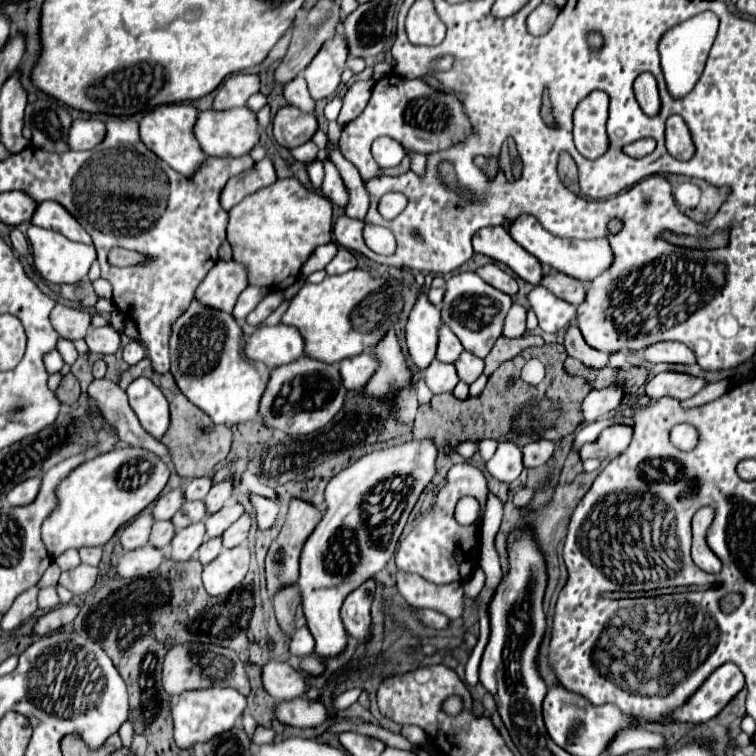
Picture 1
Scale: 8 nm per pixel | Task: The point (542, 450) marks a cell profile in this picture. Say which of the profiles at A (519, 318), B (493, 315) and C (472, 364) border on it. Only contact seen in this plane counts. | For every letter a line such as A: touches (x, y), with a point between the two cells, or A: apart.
A: apart
B: apart
C: apart

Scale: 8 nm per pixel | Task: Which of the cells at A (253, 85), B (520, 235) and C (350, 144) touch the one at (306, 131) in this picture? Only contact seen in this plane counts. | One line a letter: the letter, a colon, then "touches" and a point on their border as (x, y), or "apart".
A: apart
B: apart
C: apart

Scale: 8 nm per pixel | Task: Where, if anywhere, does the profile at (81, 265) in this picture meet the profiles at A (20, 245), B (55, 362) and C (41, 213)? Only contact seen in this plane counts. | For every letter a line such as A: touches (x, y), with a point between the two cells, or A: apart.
A: touches (28, 242)
B: apart
C: touches (62, 234)

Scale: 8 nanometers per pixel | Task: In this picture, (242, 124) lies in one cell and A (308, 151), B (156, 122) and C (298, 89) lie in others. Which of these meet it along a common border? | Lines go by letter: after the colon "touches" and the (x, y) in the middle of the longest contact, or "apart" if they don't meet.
A: apart
B: touches (197, 139)
C: apart

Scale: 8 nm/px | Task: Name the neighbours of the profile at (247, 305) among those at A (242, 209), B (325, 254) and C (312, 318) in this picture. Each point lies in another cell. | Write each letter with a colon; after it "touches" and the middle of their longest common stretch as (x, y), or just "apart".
A: touches (260, 286)
B: apart
C: apart

